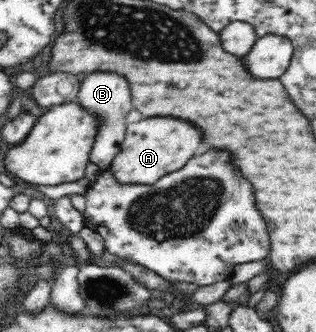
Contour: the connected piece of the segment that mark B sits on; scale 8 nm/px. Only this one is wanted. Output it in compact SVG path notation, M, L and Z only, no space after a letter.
M94 72L85 75L75 98L76 104L89 111L97 121L97 134L89 152L89 162L104 170L119 152L126 133L127 115L134 110L129 95L129 83L117 73Z

